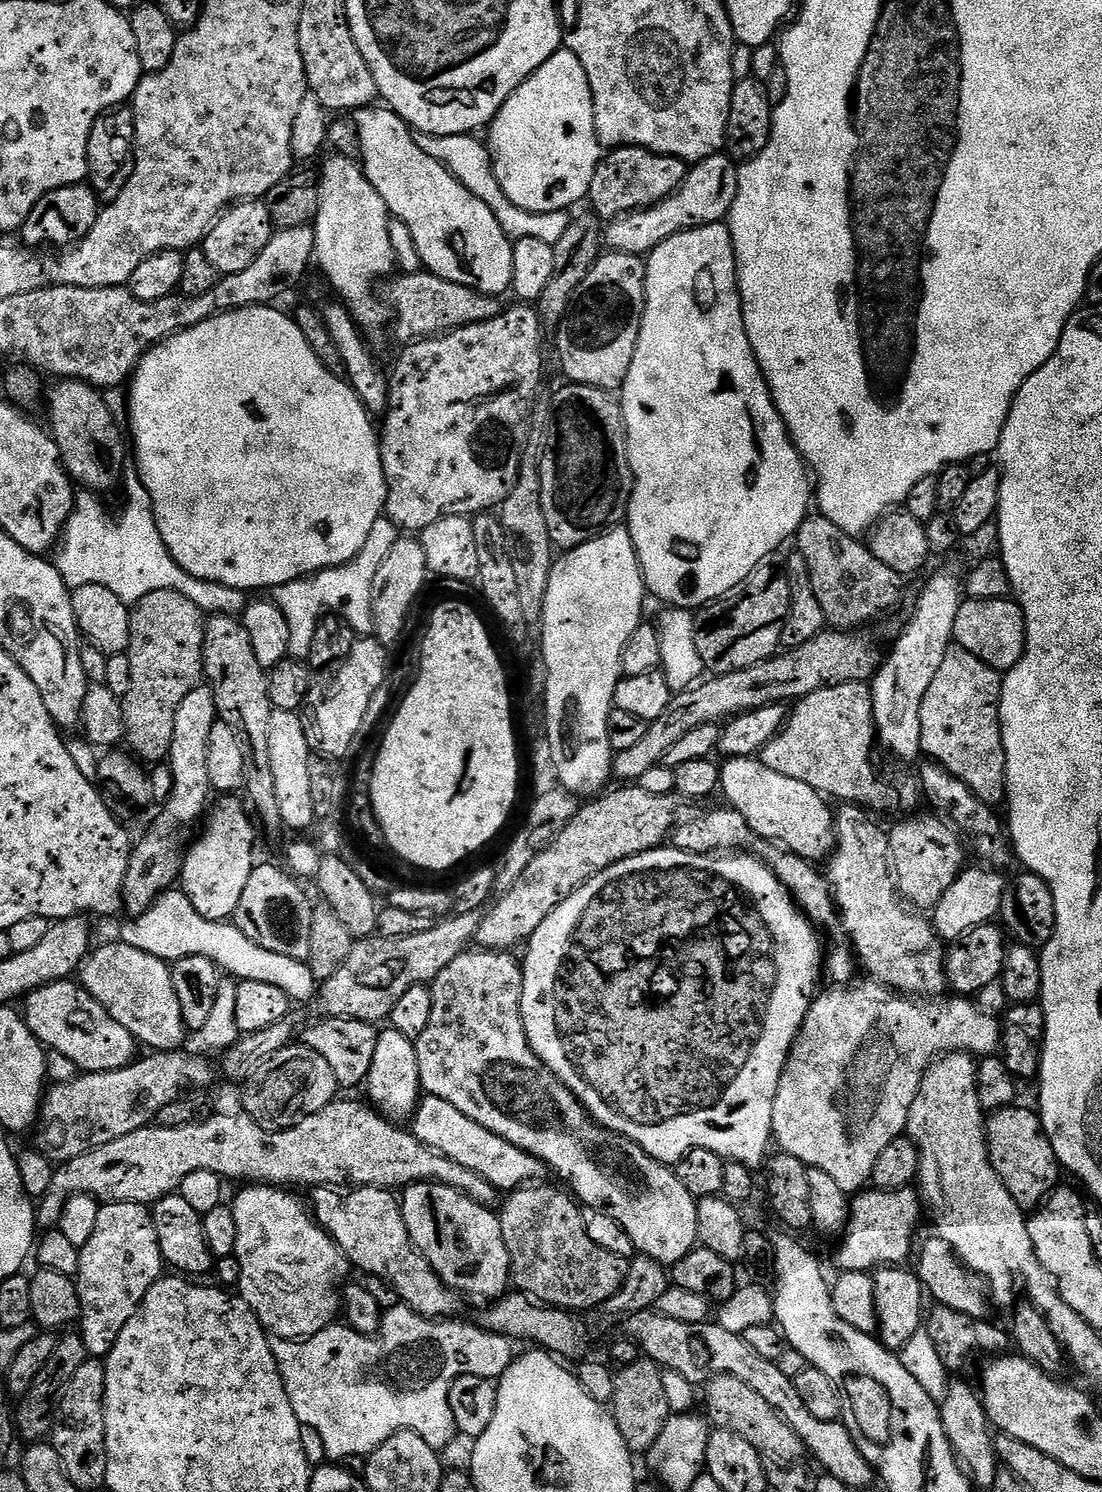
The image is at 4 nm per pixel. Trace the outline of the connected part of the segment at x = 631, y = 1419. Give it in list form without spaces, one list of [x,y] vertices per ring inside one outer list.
[[[641,1358],[630,1366],[620,1368],[614,1378],[614,1398],[610,1411],[629,1450],[634,1454],[647,1454],[654,1442],[658,1442],[662,1429],[674,1414],[670,1410],[670,1402],[666,1402],[660,1365],[650,1359]]]

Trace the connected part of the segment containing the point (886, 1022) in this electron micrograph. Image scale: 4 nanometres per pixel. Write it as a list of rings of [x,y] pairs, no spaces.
[[[875,982],[868,984],[853,983],[851,986],[836,986],[831,990],[829,996],[817,995],[812,1001],[810,1010],[800,1027],[792,1049],[788,1055],[788,1061],[784,1067],[782,1078],[778,1082],[778,1090],[774,1098],[774,1114],[772,1115],[772,1135],[775,1143],[780,1143],[779,1151],[785,1156],[798,1158],[809,1168],[821,1168],[842,1186],[842,1190],[849,1194],[856,1194],[861,1191],[871,1181],[874,1165],[878,1158],[882,1158],[882,1153],[886,1151],[886,1146],[894,1142],[899,1136],[905,1135],[910,1118],[910,1106],[914,1106],[914,1098],[922,1086],[922,1078],[932,1067],[934,1061],[941,1054],[949,1052],[966,1052],[976,1058],[987,1058],[995,1056],[1002,1048],[1002,1024],[993,1013],[984,1012],[972,998],[952,998],[956,1000],[944,1000],[945,998],[909,998],[903,994],[897,994],[890,988]]]

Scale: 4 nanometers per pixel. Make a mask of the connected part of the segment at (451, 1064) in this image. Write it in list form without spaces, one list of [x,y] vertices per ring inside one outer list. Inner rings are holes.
[[[469,950],[458,958],[454,958],[454,962],[450,962],[450,966],[446,966],[446,970],[442,970],[442,974],[438,974],[438,978],[432,980],[430,987],[434,998],[434,1007],[430,1009],[430,1023],[414,1041],[418,1054],[421,1089],[429,1096],[442,1098],[442,1102],[450,1102],[450,1106],[462,1110],[462,1114],[466,1118],[474,1118],[474,1122],[478,1122],[478,1126],[486,1126],[486,1130],[498,1134],[498,1138],[506,1138],[506,1142],[518,1146],[518,1150],[526,1150],[530,1154],[534,1154],[534,1158],[538,1158],[551,1171],[553,1168],[562,1179],[568,1180],[569,1186],[567,1185],[567,1187],[570,1189],[571,1195],[584,1208],[602,1210],[602,1214],[610,1214],[610,1218],[614,1218],[614,1222],[618,1222],[618,1226],[622,1226],[622,1230],[626,1230],[626,1234],[630,1234],[630,1242],[634,1242],[639,1255],[648,1256],[665,1266],[677,1264],[682,1258],[686,1258],[686,1254],[690,1254],[698,1244],[698,1210],[696,1209],[698,1201],[696,1197],[690,1194],[690,1190],[686,1190],[686,1186],[682,1186],[682,1182],[678,1182],[675,1171],[669,1165],[646,1154],[646,1150],[642,1150],[642,1146],[638,1146],[630,1138],[619,1136],[617,1132],[600,1127],[595,1120],[589,1117],[588,1111],[581,1106],[572,1091],[537,1058],[526,1038],[524,1019],[522,1018],[524,970],[521,961],[517,957],[515,960],[512,956],[515,955],[511,951]]]

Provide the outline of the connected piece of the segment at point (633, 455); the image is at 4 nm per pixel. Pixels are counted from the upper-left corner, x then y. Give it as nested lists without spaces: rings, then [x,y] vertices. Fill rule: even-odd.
[[[727,223],[676,232],[648,253],[644,279],[644,317],[640,319],[638,346],[634,350],[624,386],[619,389],[618,403],[624,412],[624,435],[628,437],[628,461],[633,478],[632,491],[628,497],[626,527],[640,559],[647,591],[651,595],[653,592],[658,599],[665,600],[665,605],[674,608],[700,610],[709,604],[715,604],[735,592],[751,572],[755,572],[767,561],[764,559],[771,552],[778,551],[787,540],[789,543],[795,537],[802,522],[810,514],[811,508],[808,507],[813,507],[814,504],[814,484],[810,479],[810,469],[792,444],[750,346],[750,338],[746,338],[740,287],[736,281],[736,255]]]

